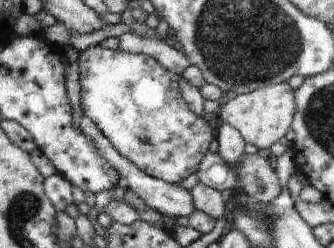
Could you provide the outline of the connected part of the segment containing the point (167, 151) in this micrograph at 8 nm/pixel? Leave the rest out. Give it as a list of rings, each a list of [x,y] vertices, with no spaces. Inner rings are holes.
[[[99,45],[78,52],[83,115],[90,117],[99,132],[112,147],[141,172],[161,179],[170,185],[179,184],[188,175],[197,173],[202,158],[212,143],[212,130],[205,117],[192,113],[182,97],[179,81],[181,76],[164,69],[156,59],[146,54],[129,54],[109,50]]]

